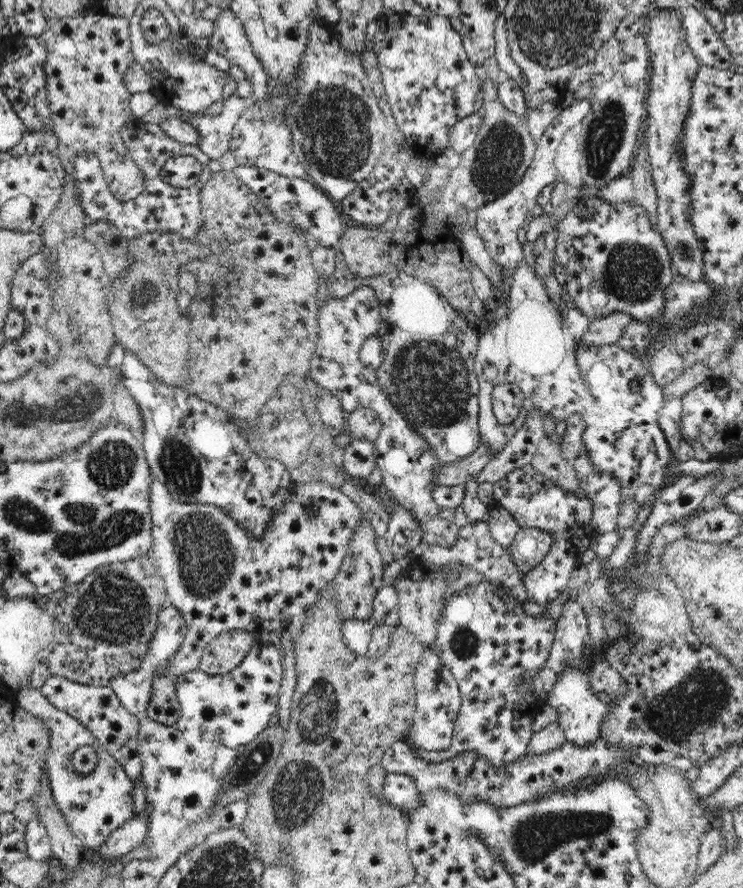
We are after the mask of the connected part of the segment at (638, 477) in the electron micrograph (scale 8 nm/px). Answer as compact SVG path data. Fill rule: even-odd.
M614 342L612 345L590 345L576 348L575 357L581 377L593 396L593 404L582 416L585 424L584 434L582 434L584 446L590 452L594 466L604 472L614 472L620 478L624 494L632 496L621 508L617 526L619 534L628 535L630 527L636 520L636 512L640 508L640 504L636 504L636 502L646 502L648 498L654 496L654 492L658 488L666 486L662 480L668 472L668 466L672 464L674 454L681 452L674 442L666 440L666 434L662 434L662 430L658 428L658 410L662 408L663 387L652 380L653 376L645 367L644 359L624 350L619 342Z

